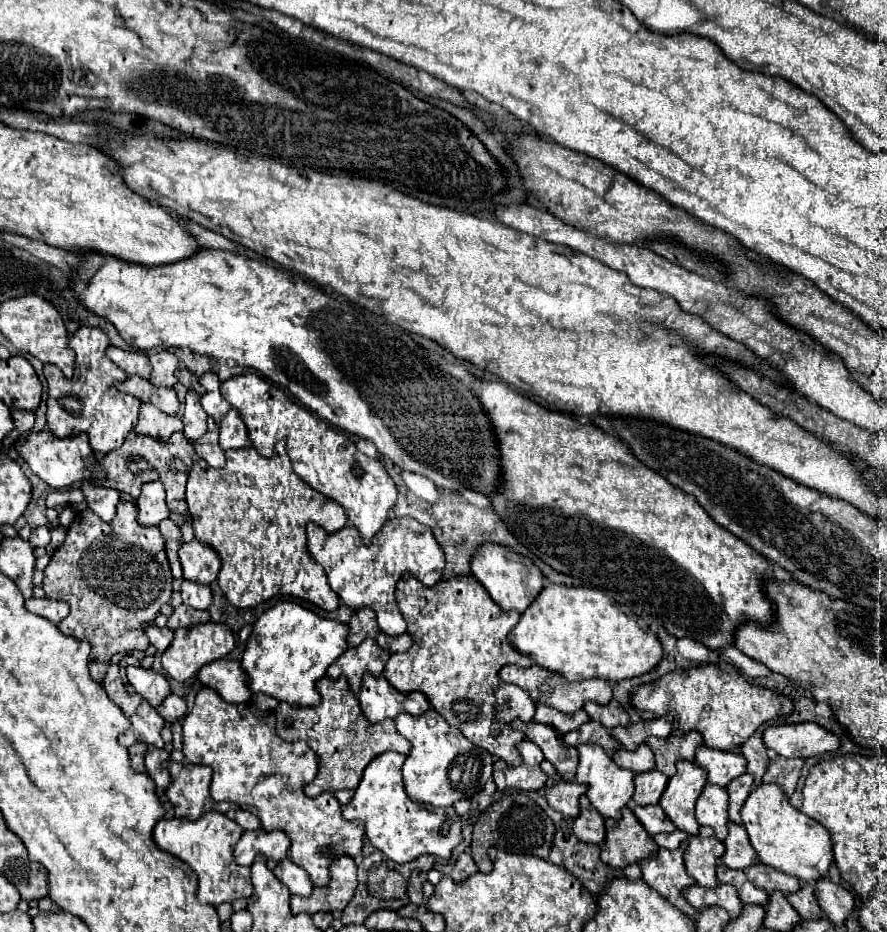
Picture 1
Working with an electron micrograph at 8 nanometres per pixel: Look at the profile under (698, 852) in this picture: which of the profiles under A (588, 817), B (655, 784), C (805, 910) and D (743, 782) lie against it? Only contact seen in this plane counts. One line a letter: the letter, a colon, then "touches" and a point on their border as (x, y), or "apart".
A: apart
B: apart
C: apart
D: apart

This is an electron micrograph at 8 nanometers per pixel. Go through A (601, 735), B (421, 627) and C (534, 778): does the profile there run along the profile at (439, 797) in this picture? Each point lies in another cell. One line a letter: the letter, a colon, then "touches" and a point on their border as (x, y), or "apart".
A: apart
B: touches (451, 725)
C: touches (492, 767)

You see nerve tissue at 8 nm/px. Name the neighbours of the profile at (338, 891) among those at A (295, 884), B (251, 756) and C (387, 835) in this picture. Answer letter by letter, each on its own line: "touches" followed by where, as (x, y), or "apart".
A: touches (303, 896)
B: touches (329, 870)
C: apart

